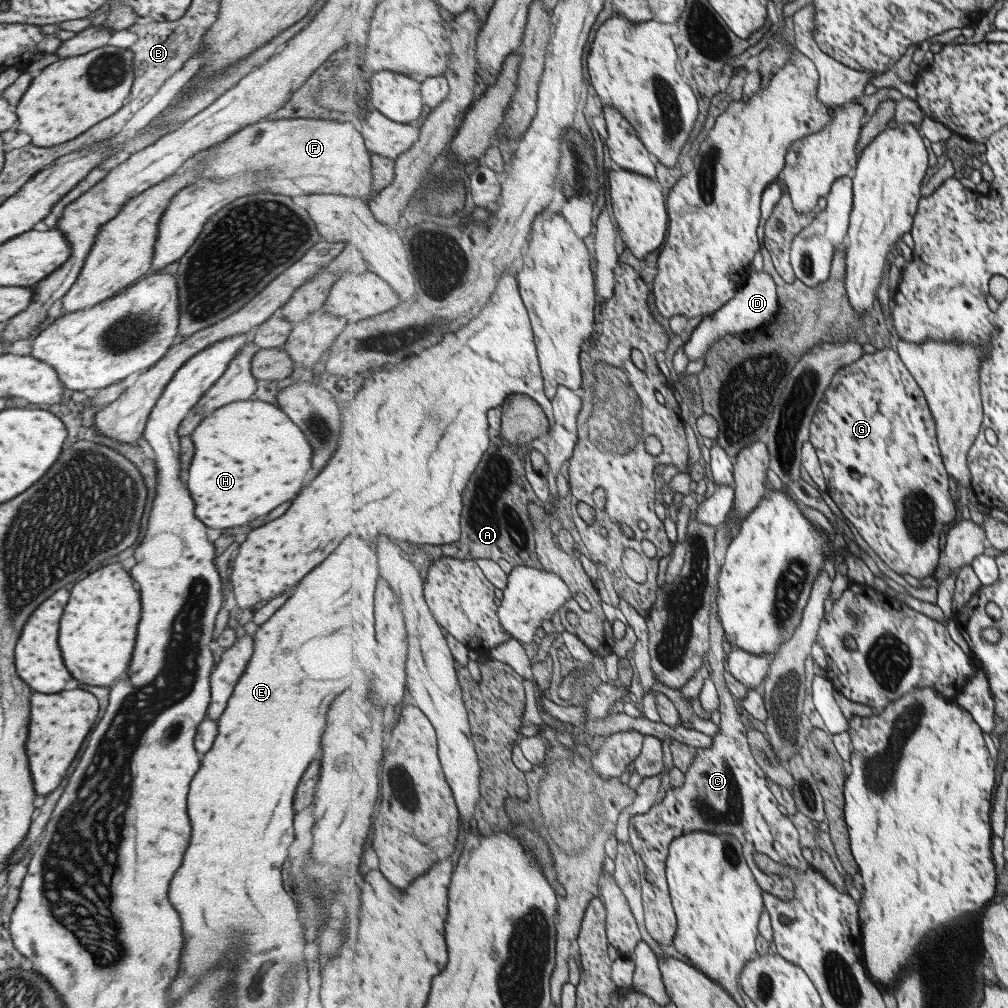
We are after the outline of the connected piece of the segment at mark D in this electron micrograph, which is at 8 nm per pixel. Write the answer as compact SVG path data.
M753 271L748 281L740 286L735 298L708 317L704 317L692 332L691 338L683 346L686 355L691 361L706 360L706 355L723 338L729 336L742 336L773 322L780 310L778 286L775 279L765 271Z

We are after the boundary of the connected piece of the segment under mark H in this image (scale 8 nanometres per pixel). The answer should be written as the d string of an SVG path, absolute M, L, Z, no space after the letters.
M258 399L231 402L213 410L197 424L189 439L193 443L193 458L185 482L195 504L195 516L209 528L233 528L257 516L265 516L301 490L303 478L311 466L311 448L303 432L277 405Z

